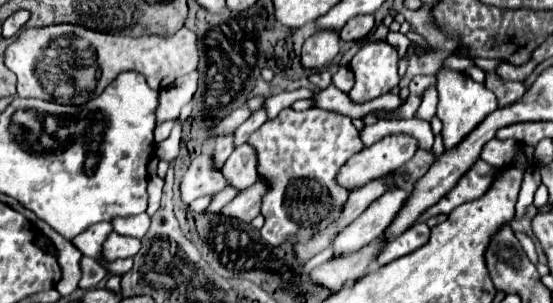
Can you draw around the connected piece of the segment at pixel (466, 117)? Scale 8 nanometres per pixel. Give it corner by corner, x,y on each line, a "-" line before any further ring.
438,69
436,71
436,89
438,89
438,119
442,121
442,141
444,141
444,149
454,149
472,129
476,129
476,125
480,125
480,121
484,121
484,117
488,117
488,113
498,109
498,101
496,95
492,91
488,91
482,83
474,83
472,79
464,77
460,71
446,71
446,69

